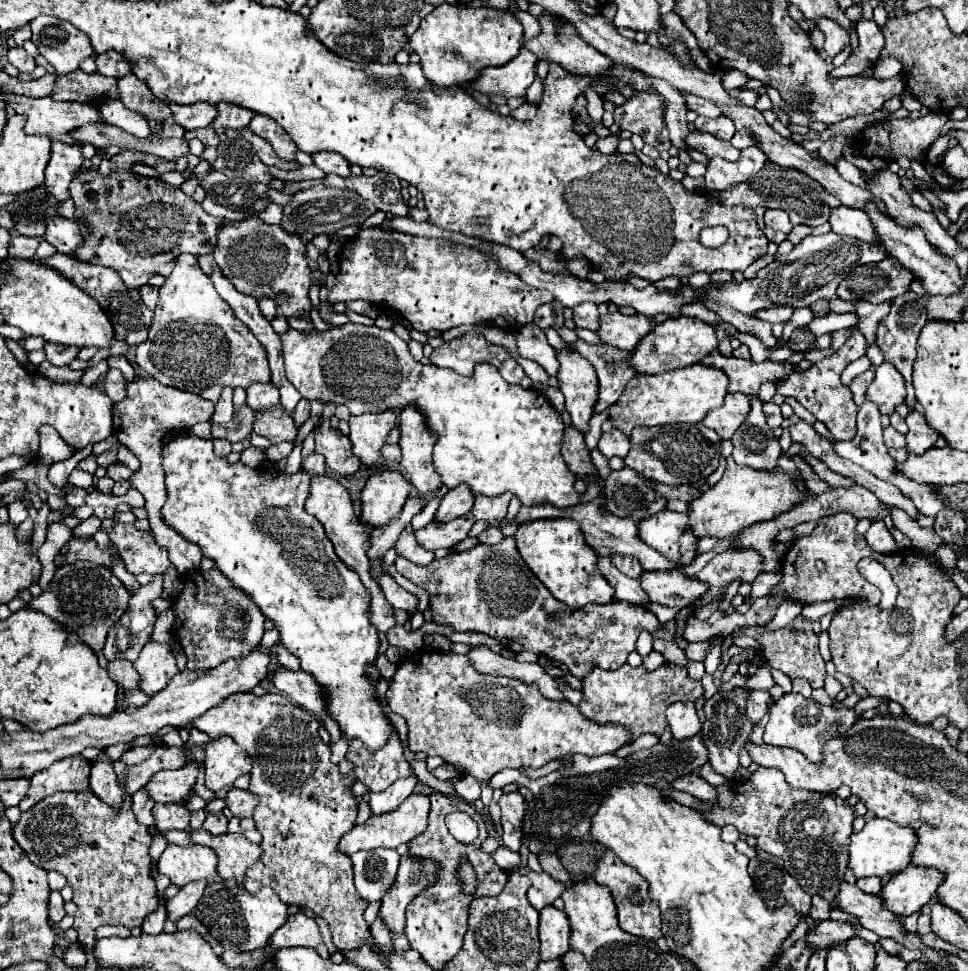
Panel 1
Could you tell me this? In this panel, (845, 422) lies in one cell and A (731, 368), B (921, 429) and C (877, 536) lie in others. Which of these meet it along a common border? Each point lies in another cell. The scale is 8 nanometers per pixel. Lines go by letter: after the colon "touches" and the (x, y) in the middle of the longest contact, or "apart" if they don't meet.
A: touches (786, 378)
B: apart
C: apart

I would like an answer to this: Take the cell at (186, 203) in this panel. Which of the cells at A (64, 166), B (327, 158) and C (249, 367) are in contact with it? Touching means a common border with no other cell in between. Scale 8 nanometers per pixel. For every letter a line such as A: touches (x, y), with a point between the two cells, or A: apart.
A: touches (69, 185)
B: apart
C: touches (185, 252)

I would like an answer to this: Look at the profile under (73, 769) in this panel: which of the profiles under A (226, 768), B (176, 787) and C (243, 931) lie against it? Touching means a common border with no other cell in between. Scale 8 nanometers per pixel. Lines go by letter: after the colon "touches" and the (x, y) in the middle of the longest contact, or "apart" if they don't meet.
A: apart
B: apart
C: apart

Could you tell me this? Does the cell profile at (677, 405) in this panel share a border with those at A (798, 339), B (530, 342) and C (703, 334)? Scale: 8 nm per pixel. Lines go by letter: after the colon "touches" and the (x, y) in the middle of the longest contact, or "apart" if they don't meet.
A: apart
B: apart
C: touches (668, 370)

